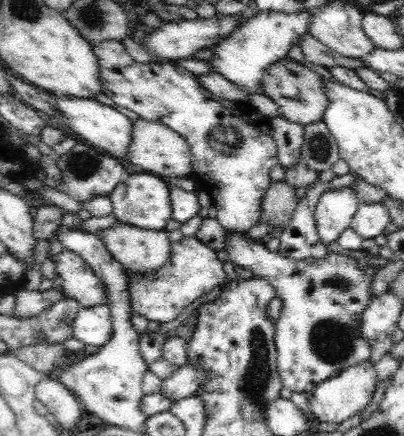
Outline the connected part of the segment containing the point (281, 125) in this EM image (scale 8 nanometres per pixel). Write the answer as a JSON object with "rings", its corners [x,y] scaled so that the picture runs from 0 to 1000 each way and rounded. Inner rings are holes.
{"rings":[[[693,266],[668,271],[668,287],[678,323],[686,328],[691,376],[708,385],[743,372],[752,289],[703,275]]]}

